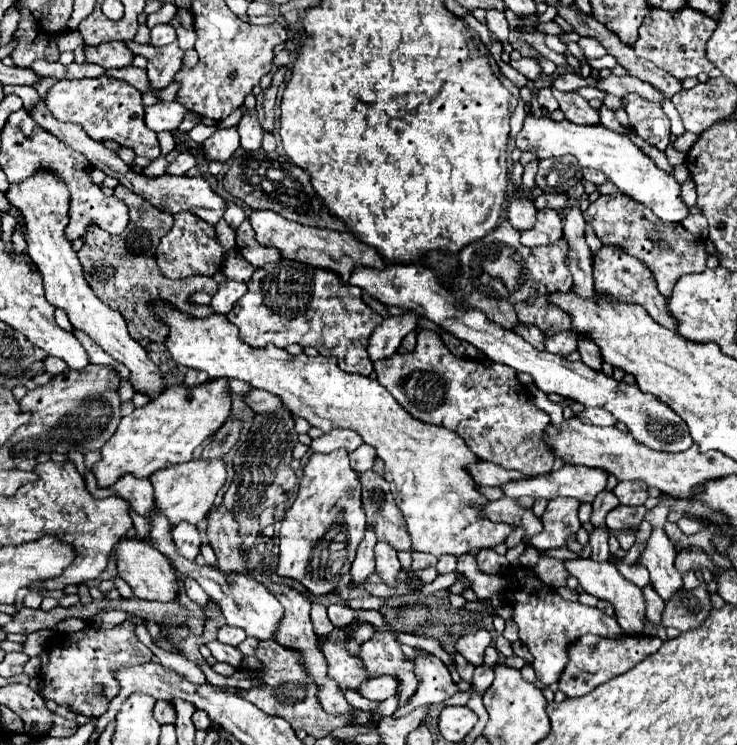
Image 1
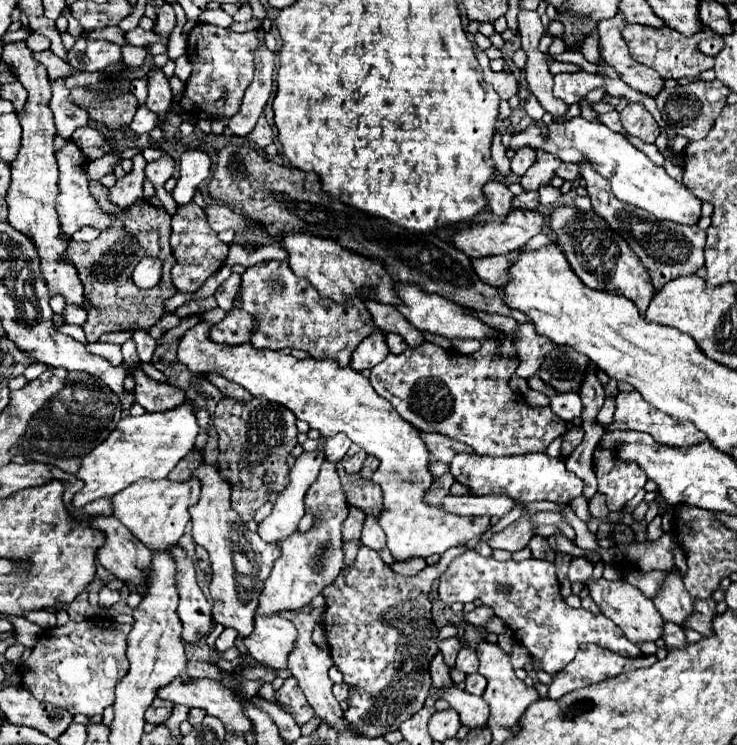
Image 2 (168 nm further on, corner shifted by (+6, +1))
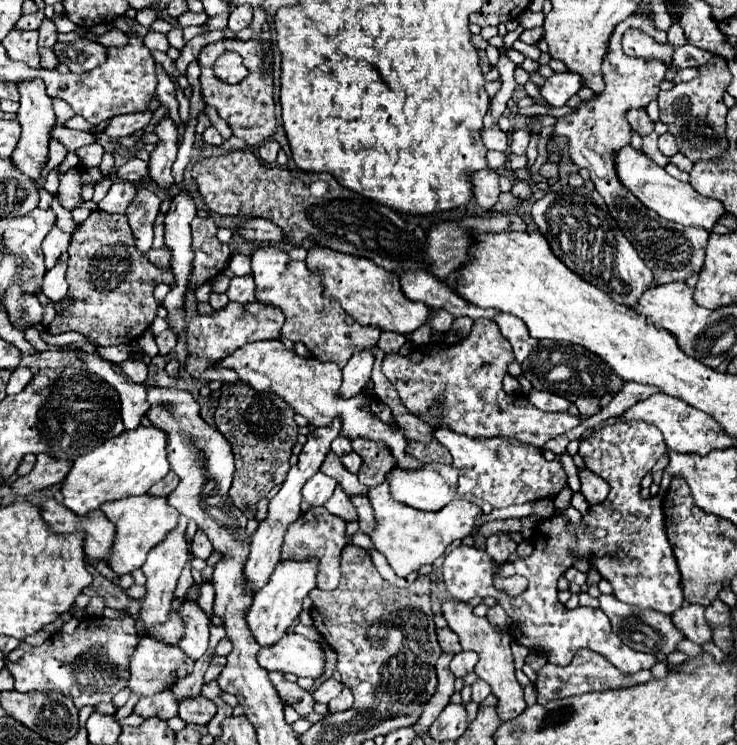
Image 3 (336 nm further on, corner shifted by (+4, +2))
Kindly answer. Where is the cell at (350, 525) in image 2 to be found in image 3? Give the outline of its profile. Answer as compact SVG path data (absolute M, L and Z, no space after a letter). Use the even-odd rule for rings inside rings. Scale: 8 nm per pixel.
M336 486L334 496L326 502L326 510L330 510L332 514L340 516L346 522L354 522L358 518L358 514L354 512L354 506L352 506L352 500L344 494L344 490L340 486Z

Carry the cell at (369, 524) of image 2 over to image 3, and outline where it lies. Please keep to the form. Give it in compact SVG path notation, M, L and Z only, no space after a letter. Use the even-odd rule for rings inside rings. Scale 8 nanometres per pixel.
M354 496L352 504L358 510L358 524L364 534L370 534L374 530L374 510L370 508L370 500L366 496Z

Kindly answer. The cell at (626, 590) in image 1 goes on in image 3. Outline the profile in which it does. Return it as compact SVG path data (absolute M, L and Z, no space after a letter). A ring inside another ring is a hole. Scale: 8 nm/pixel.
M602 594L600 598L602 612L610 618L614 632L622 638L624 644L628 644L634 650L650 652L650 654L670 654L676 650L678 640L682 638L682 632L678 632L670 620L670 616L662 612L650 612L650 608L634 608L630 604L620 602L614 594Z

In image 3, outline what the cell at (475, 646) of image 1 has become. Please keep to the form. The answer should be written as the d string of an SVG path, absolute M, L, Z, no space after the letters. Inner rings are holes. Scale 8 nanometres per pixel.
M460 652L452 658L450 662L450 670L456 678L462 678L466 676L468 672L474 672L474 666L478 662L478 654L476 652Z

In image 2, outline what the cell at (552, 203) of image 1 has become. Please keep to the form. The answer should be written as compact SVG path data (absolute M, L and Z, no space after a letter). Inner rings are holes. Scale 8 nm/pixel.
M524 191L522 195L512 197L512 209L536 209L538 203L538 191Z

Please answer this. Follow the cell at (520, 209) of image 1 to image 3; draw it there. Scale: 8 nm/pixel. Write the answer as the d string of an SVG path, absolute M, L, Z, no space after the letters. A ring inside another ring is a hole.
M480 170L472 176L474 180L474 198L476 198L476 204L482 206L484 210L490 210L494 208L494 204L498 202L498 196L500 196L500 176L496 170Z

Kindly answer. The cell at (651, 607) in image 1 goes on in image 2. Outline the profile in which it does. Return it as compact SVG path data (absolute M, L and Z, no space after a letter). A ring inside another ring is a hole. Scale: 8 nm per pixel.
M664 623L664 641L666 641L668 649L684 649L688 645L688 641L684 637L684 629L680 629L678 625L672 625L672 623Z

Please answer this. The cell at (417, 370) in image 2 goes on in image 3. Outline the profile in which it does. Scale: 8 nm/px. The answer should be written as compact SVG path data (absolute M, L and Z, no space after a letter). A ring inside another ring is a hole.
M476 320L472 334L458 344L430 342L416 346L408 356L386 354L382 372L410 414L434 428L446 426L476 440L504 436L542 448L548 440L580 424L578 416L570 416L568 412L542 412L526 396L506 394L502 390L502 378L508 374L512 362L514 352L510 342L498 332L498 324L494 320Z

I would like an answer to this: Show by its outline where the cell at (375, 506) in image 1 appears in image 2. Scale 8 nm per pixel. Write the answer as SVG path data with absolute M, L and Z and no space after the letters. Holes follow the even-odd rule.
M340 461L336 463L336 469L338 469L342 489L344 489L348 503L354 507L360 507L364 513L372 513L378 517L380 515L380 501L382 501L380 487L368 479L362 479L358 473L356 475L344 473L344 467L340 465Z

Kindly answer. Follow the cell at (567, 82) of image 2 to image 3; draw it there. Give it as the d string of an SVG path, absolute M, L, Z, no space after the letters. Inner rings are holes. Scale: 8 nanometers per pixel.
M564 72L550 76L542 86L540 94L546 98L548 104L564 106L574 94L578 94L580 88L582 88L582 76L578 76L576 72Z

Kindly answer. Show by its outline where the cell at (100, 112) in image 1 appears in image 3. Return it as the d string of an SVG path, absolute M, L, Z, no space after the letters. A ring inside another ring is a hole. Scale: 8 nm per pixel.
M116 180L116 182L112 182L108 194L98 202L98 208L106 210L110 214L124 214L136 196L136 190L138 188L134 184L124 182L124 180Z

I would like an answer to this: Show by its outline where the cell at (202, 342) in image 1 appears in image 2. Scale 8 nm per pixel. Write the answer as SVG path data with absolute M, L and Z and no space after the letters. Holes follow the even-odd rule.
M198 321L178 343L178 361L192 373L220 373L242 385L250 395L262 395L284 405L296 419L318 429L322 437L346 433L352 443L380 459L380 467L372 475L372 481L380 485L384 495L378 523L386 533L386 547L394 561L408 561L412 557L426 559L434 553L442 555L450 547L468 543L488 529L490 517L486 515L454 515L424 505L424 489L432 483L432 475L428 471L428 449L420 439L420 431L404 421L392 405L374 391L362 373L356 373L350 367L338 367L332 359L296 359L282 351L256 349L252 343L218 345L210 341L208 329L210 323Z

